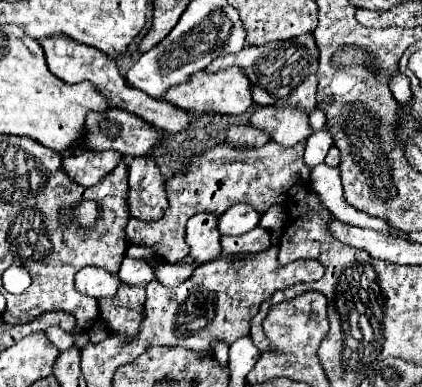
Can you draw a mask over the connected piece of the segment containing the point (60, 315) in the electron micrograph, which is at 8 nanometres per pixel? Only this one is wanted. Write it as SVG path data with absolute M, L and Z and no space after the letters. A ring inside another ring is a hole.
M47 312L31 322L31 332L35 330L41 332L41 330L47 330L49 326L61 326L65 332L71 332L75 328L75 318L71 318L71 314L67 312ZM35 322L37 322L37 328L35 328Z

